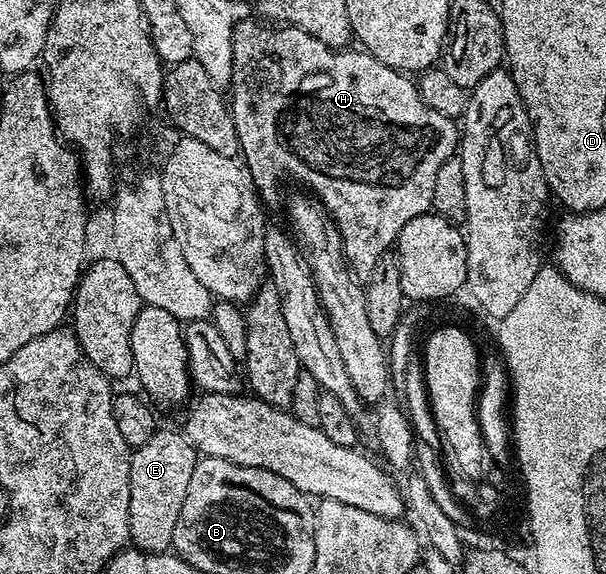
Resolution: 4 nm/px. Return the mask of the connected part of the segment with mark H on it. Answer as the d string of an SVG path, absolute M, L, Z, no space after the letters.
M262 20L253 21L239 21L234 28L234 75L228 87L228 105L232 120L236 124L241 161L250 171L250 179L254 181L254 188L258 191L258 197L263 203L270 202L277 196L278 174L291 174L292 177L299 178L307 186L303 187L325 206L326 211L337 224L342 237L342 251L346 253L350 269L355 275L369 276L372 268L376 268L379 260L397 243L400 228L404 228L408 220L416 220L416 216L431 213L434 205L436 172L440 172L444 160L455 157L460 146L459 123L430 108L423 100L413 77L407 76L401 70L393 70L390 66L384 65L361 48L334 49L316 40L316 36L295 26L285 24L273 26Z

